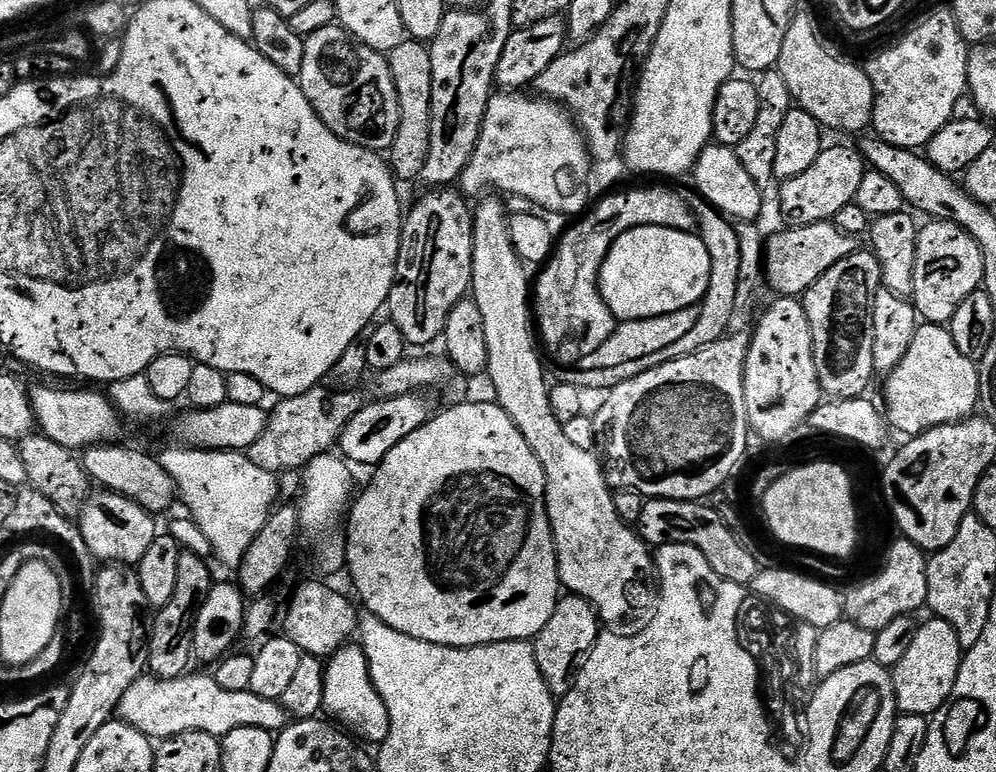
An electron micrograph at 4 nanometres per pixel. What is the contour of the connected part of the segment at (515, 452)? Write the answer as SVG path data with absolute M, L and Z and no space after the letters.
M495 402L489 404L460 404L457 408L448 408L445 412L433 415L418 430L414 430L414 434L410 434L402 442L398 442L398 446L394 446L394 450L390 450L390 454L386 454L386 458L375 469L376 477L368 484L368 489L355 497L354 503L350 508L350 515L347 517L346 528L348 524L348 534L346 533L347 543L347 565L346 572L352 575L352 584L356 587L356 592L360 595L360 600L365 604L367 615L376 616L386 626L390 626L396 632L406 634L415 640L421 640L427 644L436 644L439 648L482 648L486 644L497 644L498 642L510 642L511 640L527 640L531 641L542 630L542 626L546 626L546 622L550 622L550 614L554 614L556 609L556 601L561 599L562 585L560 583L560 571L556 568L556 543L552 541L552 527L548 521L548 510L544 499L544 471L538 462L538 458L534 454L534 450L530 450L530 446L526 442L526 438L522 438L522 434L515 431L509 421L506 413Z

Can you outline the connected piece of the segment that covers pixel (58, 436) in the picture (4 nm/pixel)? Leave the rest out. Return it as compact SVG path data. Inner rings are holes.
M32 388L32 409L43 435L71 450L91 448L94 444L116 442L120 437L122 417L107 395L96 392L55 392L52 388Z

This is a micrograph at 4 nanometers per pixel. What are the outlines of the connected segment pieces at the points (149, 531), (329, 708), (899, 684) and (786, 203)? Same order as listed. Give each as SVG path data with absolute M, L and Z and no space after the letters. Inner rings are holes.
M100 490L88 497L86 506L79 514L78 527L86 546L97 561L136 566L156 541L156 520L157 517L138 506L138 502L119 496L116 492Z
M345 646L327 657L324 664L323 711L335 720L341 729L347 730L357 741L365 745L379 746L384 743L390 730L388 711L372 680L368 677L368 663L364 650L359 646Z
M928 618L925 624L921 623L902 662L898 662L894 669L897 709L903 714L926 717L935 714L952 696L961 659L962 646L958 642L956 632L946 621Z
M846 148L823 149L818 161L806 173L781 183L780 208L790 216L789 225L802 228L831 221L842 208L855 201L865 171L865 161L854 156L852 151Z

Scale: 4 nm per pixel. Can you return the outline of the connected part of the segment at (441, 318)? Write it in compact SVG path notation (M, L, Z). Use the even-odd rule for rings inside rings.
M432 190L427 193L429 196L424 196L412 209L407 209L406 215L402 220L400 229L400 253L398 254L398 262L396 263L396 283L392 285L392 293L388 296L386 312L389 312L391 323L398 326L398 330L402 330L404 340L410 346L416 344L432 344L441 339L444 335L444 327L450 318L450 310L454 310L454 306L459 300L465 299L469 295L472 287L472 212L465 197L456 190Z

